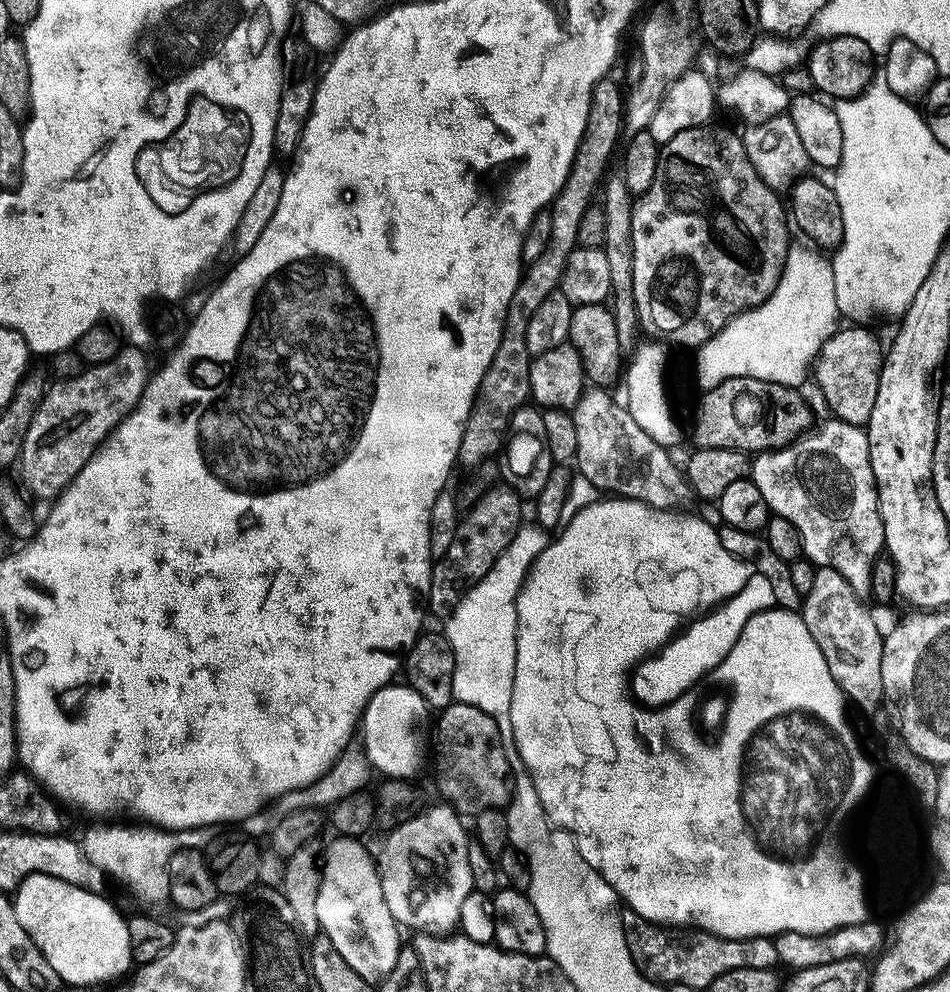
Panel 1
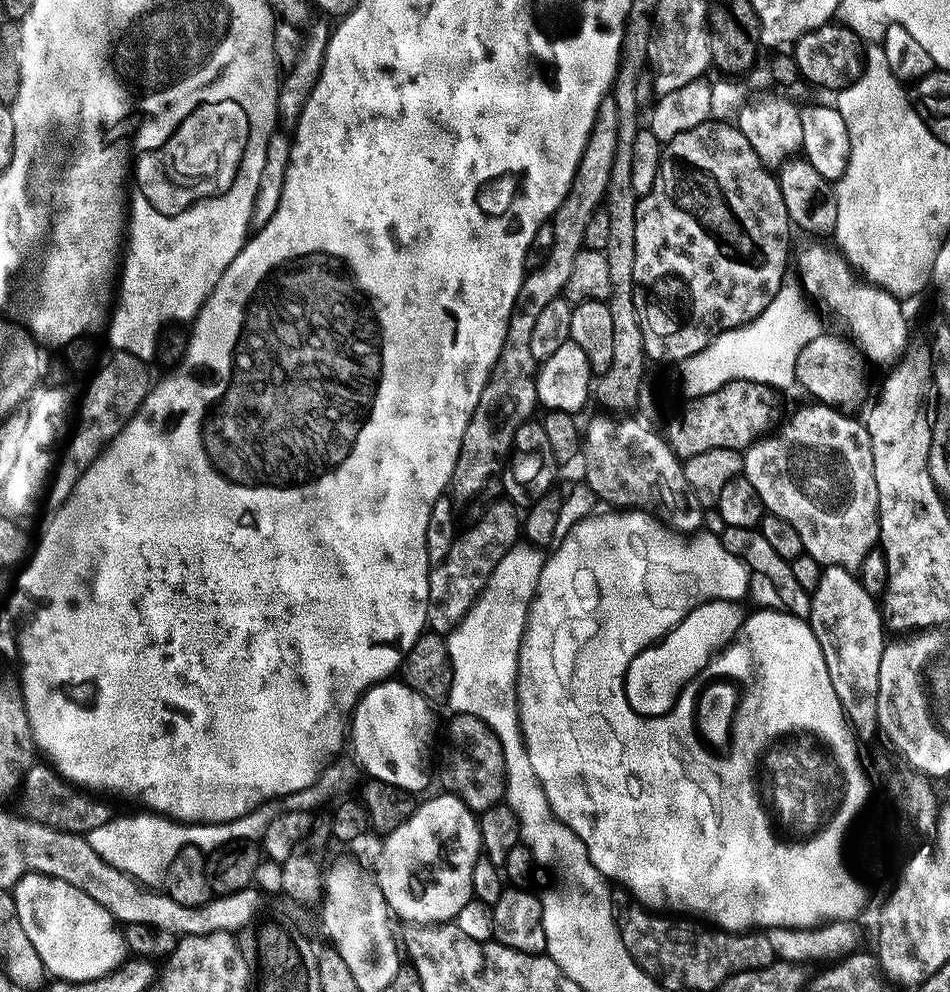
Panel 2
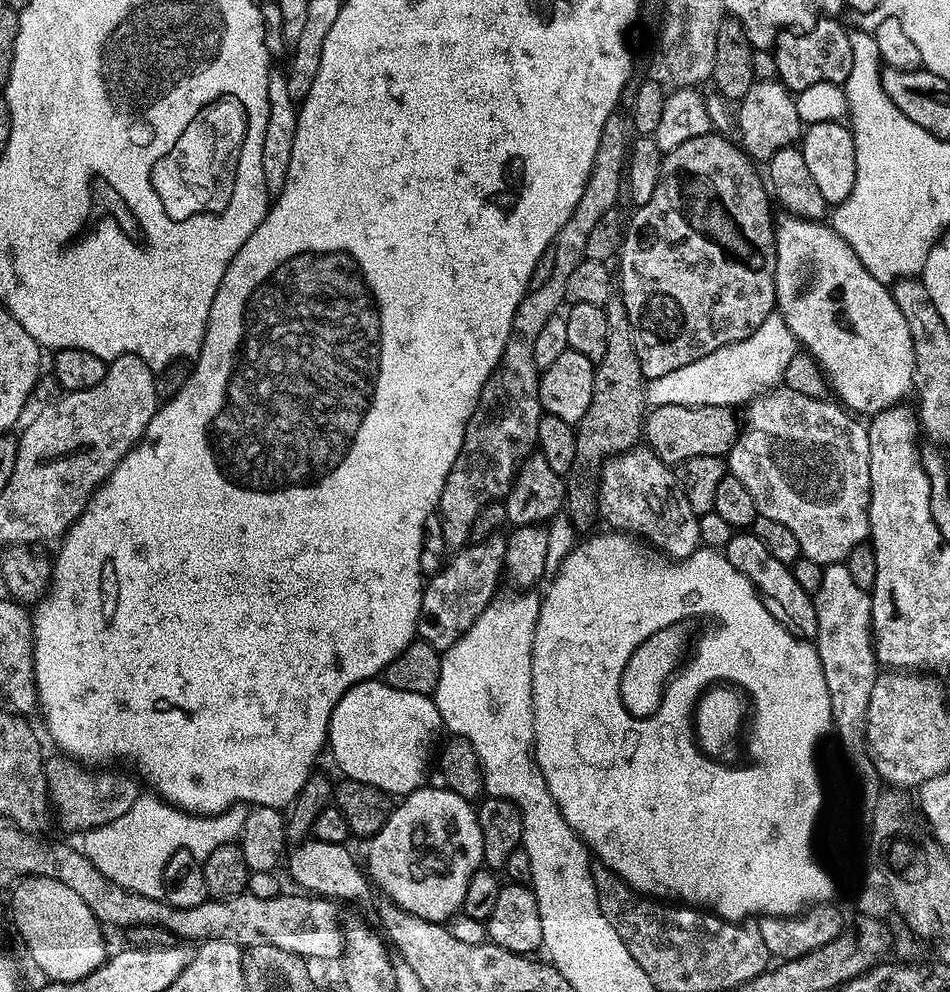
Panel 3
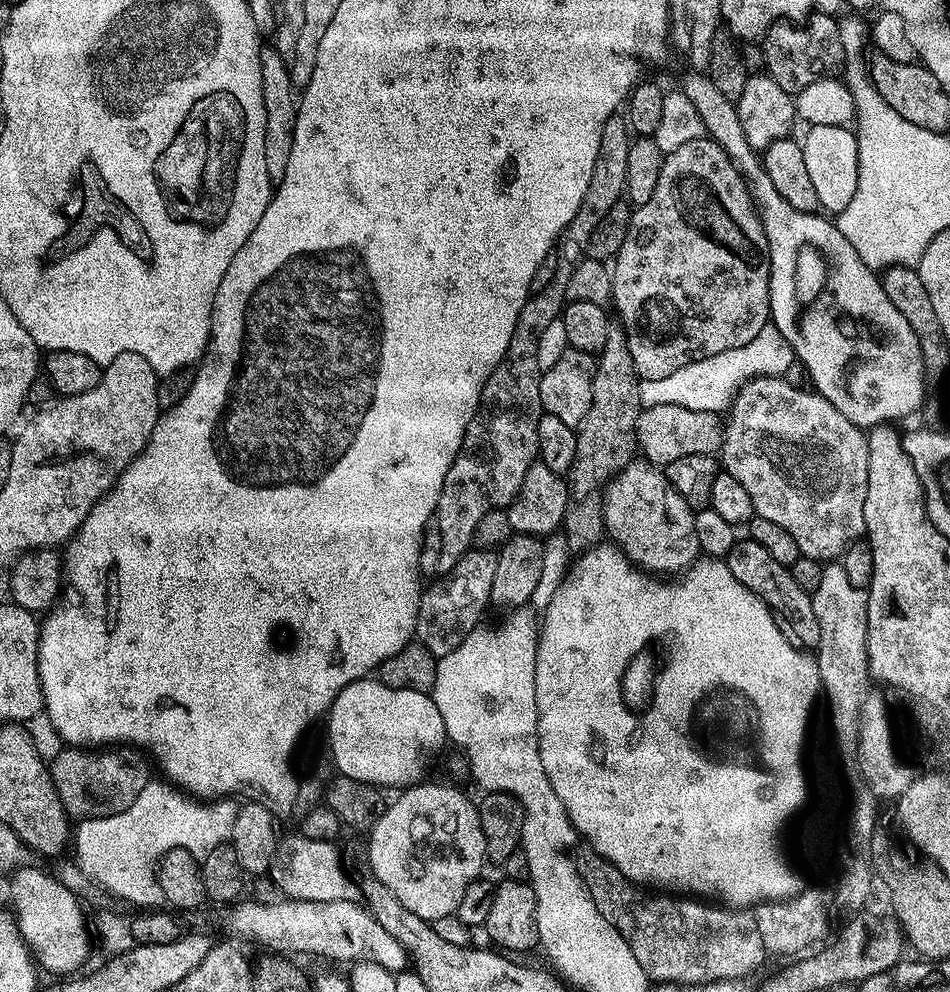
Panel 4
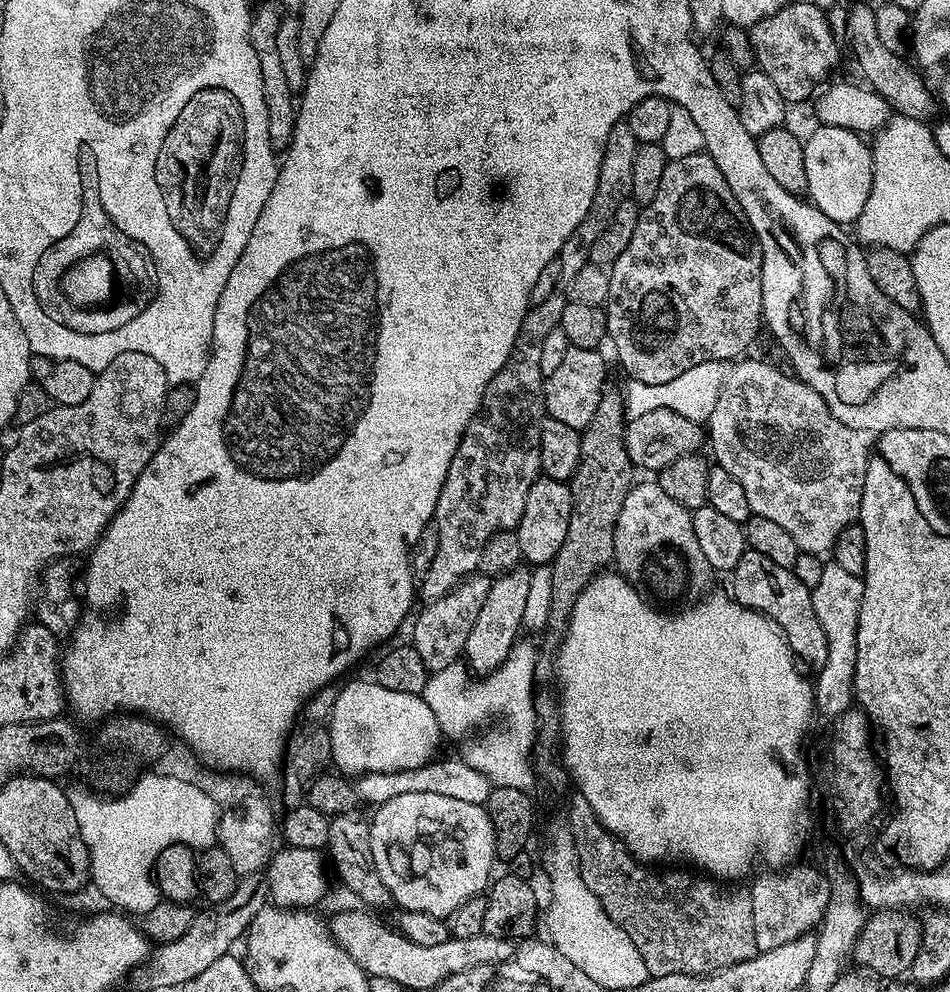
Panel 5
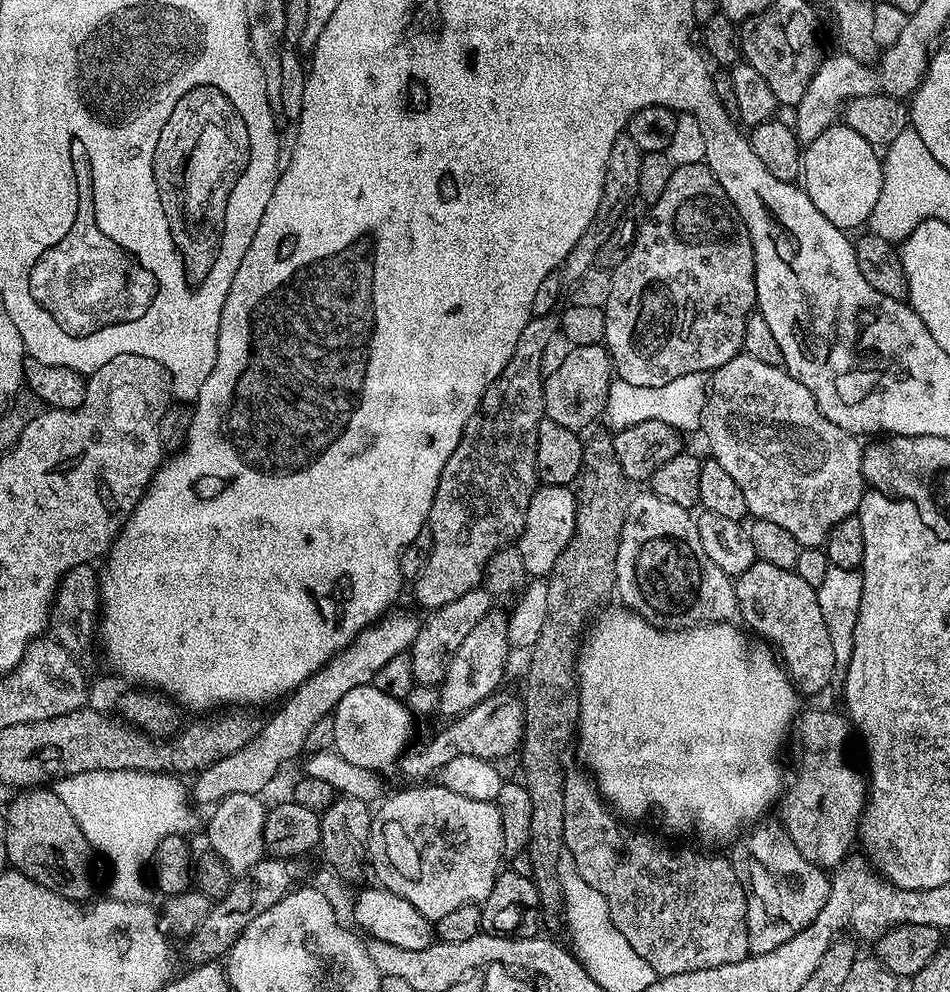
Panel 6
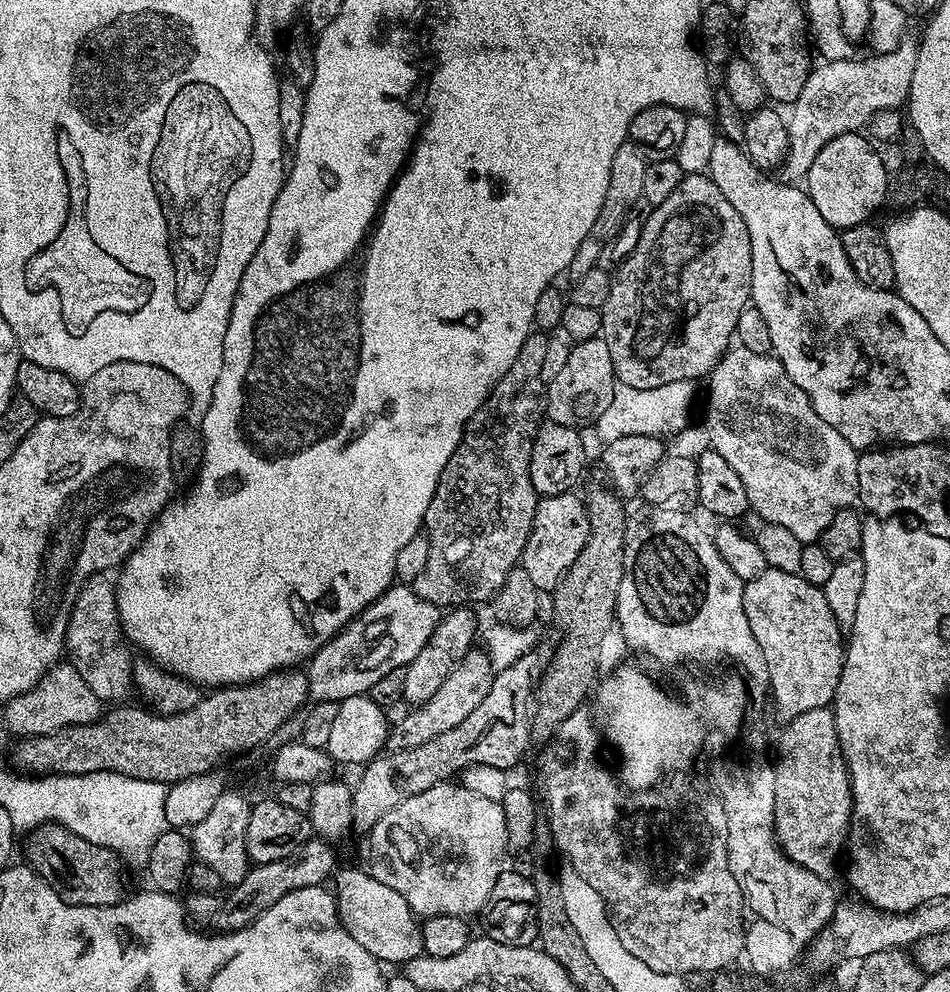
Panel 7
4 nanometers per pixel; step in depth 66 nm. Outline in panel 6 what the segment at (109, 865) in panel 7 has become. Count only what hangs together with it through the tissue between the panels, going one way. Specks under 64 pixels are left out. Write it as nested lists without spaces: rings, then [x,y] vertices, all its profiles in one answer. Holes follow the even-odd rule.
[[[32,790],[21,796],[24,797],[14,801],[6,812],[5,842],[9,865],[62,898],[87,901],[92,892],[94,853],[86,834],[82,834],[78,822],[74,822],[70,810],[62,806],[54,790]]]

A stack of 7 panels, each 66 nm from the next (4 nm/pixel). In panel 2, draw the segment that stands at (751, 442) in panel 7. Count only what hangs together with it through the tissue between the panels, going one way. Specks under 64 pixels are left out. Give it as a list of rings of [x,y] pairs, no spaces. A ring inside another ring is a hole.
[[[808,402],[784,425],[780,432],[765,434],[743,449],[742,475],[758,490],[765,509],[778,518],[786,518],[802,537],[805,553],[819,564],[833,568],[859,569],[866,554],[872,552],[880,538],[878,482],[874,482],[874,450],[867,423],[843,416],[843,411],[819,402]]]

